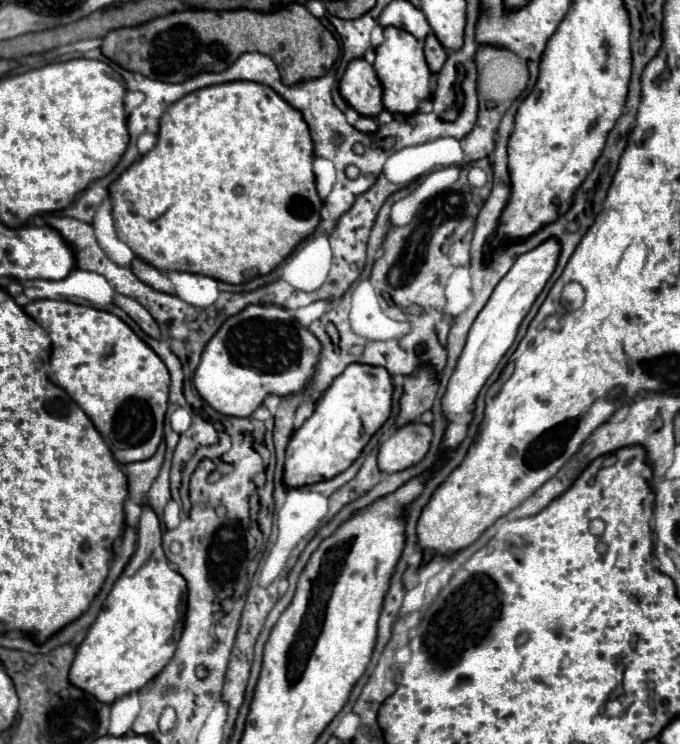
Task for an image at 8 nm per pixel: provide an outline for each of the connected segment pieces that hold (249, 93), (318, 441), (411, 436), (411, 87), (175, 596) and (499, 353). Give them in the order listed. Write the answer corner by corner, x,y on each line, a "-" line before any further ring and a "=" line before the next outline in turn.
254,81
198,89
166,109
154,149
112,183
116,235
160,271
200,273
234,285
248,283
272,273
300,241
316,231
322,199
316,191
312,163
314,143
302,113
274,89
=
350,365
334,383
326,389
324,397
316,405
316,411
304,425
292,435
286,447
284,485
288,489
300,489
318,481
326,481
346,471
362,453
370,437
384,425
390,415
392,401
392,377
384,367
=
420,421
406,423
380,445
378,467
384,473
398,473
418,465
432,443
432,429
=
386,27
384,37
386,41
376,49
376,61
374,61
374,69
384,89
384,97
382,97
384,109
390,111
392,115
394,113
400,113
404,117
414,115
418,111
418,105
430,99
432,95
432,89
430,89
432,73
424,59
424,45
408,31
398,27
=
142,505
136,551
128,561
128,565
124,567
118,581
114,583
110,595
104,601
100,615
88,629
88,635
84,637
82,645
76,649
76,657
68,673
70,683
108,705
122,695
144,689
148,681
152,681
172,659
176,641
180,639
180,633
184,629
184,609
186,609
186,581
184,577
180,577
180,573
176,573
170,567
162,551
162,531
160,531
158,515
150,505
=
554,239
542,243
540,247
536,247
530,253
520,255
516,259
514,267
508,271
508,275
502,277
502,281
494,289
494,293
492,293
490,301
486,303
486,307
476,317
476,321
474,321
474,325
468,333
466,347
464,347
460,359
458,359
456,371
450,377
446,395
442,397
442,409
444,409
444,415
448,419
448,429
446,429
446,435
444,435
444,447
448,451
454,449
466,437
466,429
468,429
468,423
472,419
474,399
478,397
478,393
480,393
482,385
486,383
486,379
496,369
498,361
504,357
504,353
514,343
514,337
516,337
516,331
518,331
522,319
530,311
534,299
544,289
550,275
554,273
558,255
560,255
560,245

